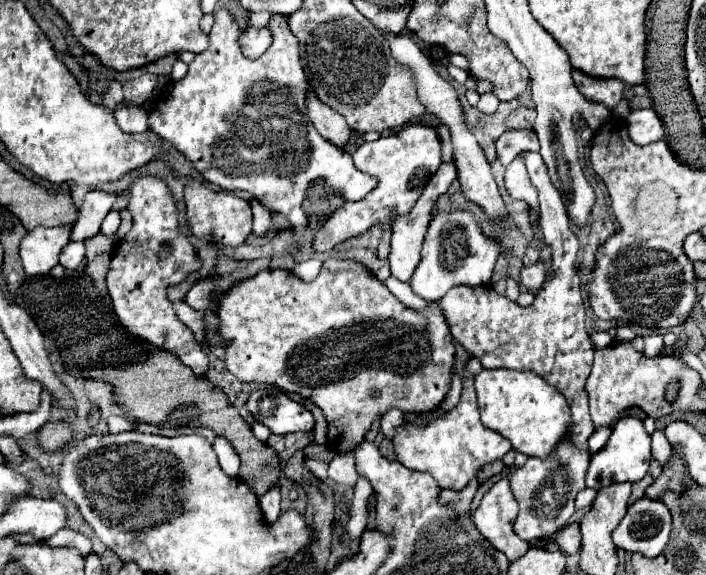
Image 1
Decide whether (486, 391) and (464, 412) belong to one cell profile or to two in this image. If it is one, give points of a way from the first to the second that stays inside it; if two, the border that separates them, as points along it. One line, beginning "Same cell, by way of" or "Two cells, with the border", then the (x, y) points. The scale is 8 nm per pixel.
Two cells, with the border (485, 369), (476, 374), (474, 378), (480, 422), (486, 428), (495, 430), (502, 434), (502, 436), (505, 436), (512, 443), (513, 447)

